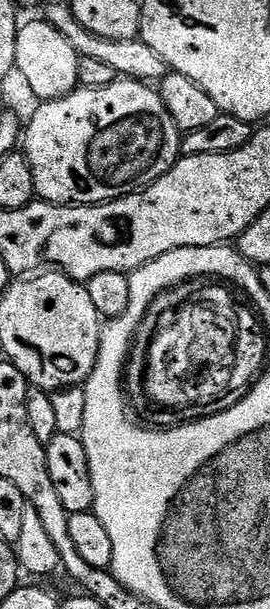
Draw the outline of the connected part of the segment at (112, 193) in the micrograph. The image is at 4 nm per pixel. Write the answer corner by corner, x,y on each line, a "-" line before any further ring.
123,76
103,88
76,88
63,98
48,98
40,101
38,105
31,123
28,126
26,123
25,126
25,146
27,142
25,153
33,168
36,195
42,201
53,202
56,206
100,206
103,202
112,202
114,198
124,198
126,194
136,193
144,186
156,182
161,175
169,172
169,168
174,166
181,157
181,131
177,128
173,116
169,116
158,89
146,82
136,82
134,78

